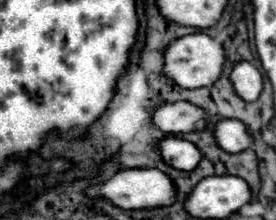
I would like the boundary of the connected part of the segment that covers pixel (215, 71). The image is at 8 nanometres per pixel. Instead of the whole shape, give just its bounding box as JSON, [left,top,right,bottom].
[165,32,225,88]

